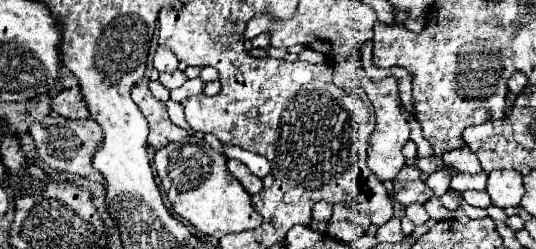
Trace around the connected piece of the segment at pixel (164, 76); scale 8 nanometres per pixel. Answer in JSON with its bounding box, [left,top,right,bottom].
[160,69,188,89]

